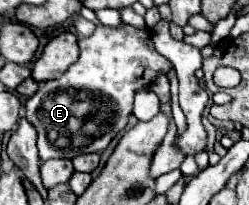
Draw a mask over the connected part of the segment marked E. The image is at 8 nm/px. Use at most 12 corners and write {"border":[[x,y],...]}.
{"border":[[98,26],[40,84],[38,156],[100,154],[172,64],[148,28]]}

